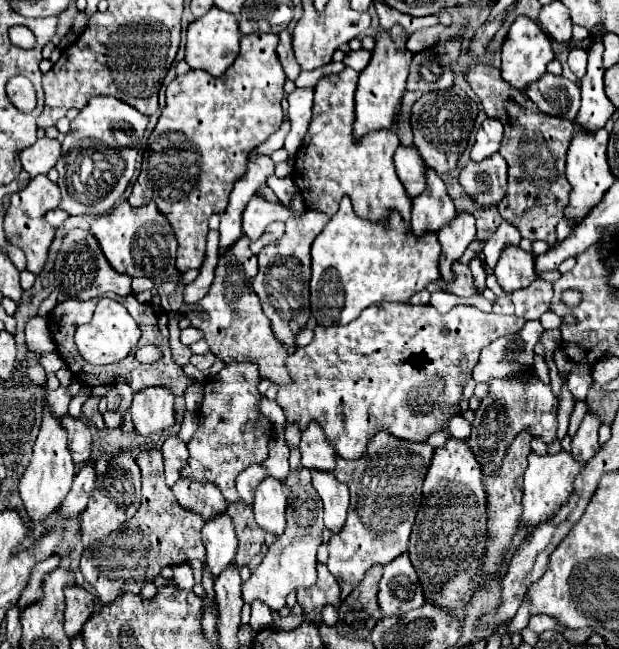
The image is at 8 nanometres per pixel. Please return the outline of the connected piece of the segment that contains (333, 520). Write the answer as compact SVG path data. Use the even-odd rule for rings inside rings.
M312 470L312 486L324 502L326 528L330 532L338 532L346 520L346 510L349 508L348 486L338 482L332 472L320 472L320 470Z

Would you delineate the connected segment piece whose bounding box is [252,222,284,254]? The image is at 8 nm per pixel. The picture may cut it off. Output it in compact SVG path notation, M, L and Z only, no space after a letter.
M274 222L274 224L270 224L270 226L264 230L264 234L252 244L252 252L258 254L266 244L280 240L282 234L284 234L284 222Z

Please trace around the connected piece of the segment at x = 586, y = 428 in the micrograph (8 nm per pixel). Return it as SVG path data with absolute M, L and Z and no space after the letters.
M586 412L578 432L572 438L572 454L580 462L588 462L600 448L598 444L598 428L600 428L600 416L596 412Z

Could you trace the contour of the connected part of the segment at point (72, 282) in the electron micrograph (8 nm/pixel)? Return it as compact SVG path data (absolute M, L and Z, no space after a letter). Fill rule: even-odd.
M74 228L62 238L62 246L54 260L54 292L40 304L38 314L48 316L58 302L64 302L68 298L90 300L102 296L104 292L116 292L118 296L128 296L132 292L130 280L132 278L128 274L118 274L116 270L112 270L112 266L100 252L98 238L90 230Z

